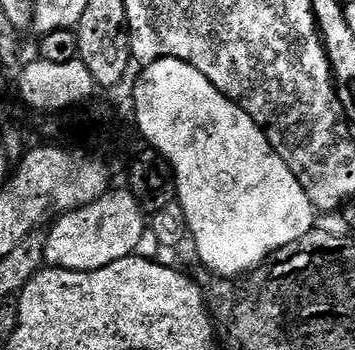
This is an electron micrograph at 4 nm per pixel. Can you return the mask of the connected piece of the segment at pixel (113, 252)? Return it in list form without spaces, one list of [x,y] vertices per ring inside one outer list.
[[[108,190],[100,200],[86,204],[84,208],[76,208],[74,212],[62,213],[56,219],[59,221],[52,226],[51,232],[46,233],[45,261],[50,267],[77,270],[78,272],[92,272],[93,270],[101,270],[101,266],[109,266],[126,256],[135,255],[137,242],[141,242],[145,231],[145,213],[130,190],[115,191]]]

